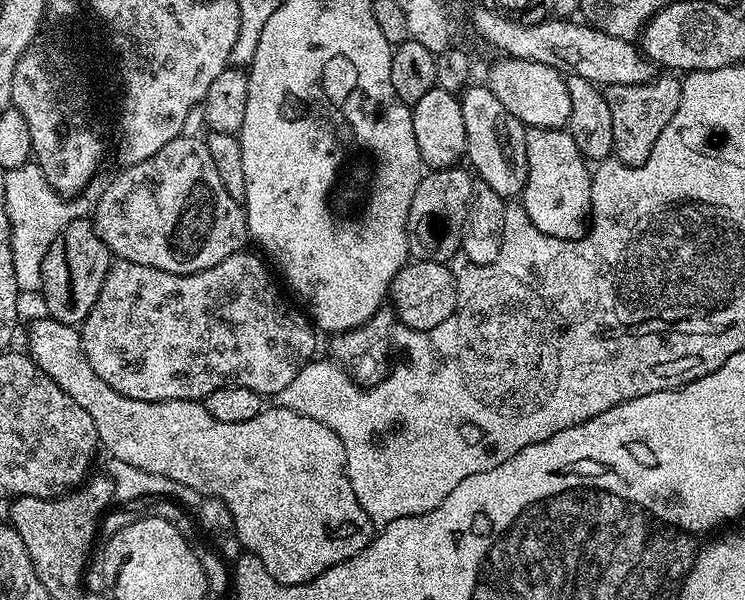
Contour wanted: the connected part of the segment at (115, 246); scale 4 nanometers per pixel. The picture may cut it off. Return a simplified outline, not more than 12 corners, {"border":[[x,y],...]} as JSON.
{"border":[[207,139],[121,167],[94,204],[116,260],[185,276],[249,243]]}

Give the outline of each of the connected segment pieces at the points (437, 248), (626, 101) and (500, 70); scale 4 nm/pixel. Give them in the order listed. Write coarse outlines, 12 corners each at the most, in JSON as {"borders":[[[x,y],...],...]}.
{"borders":[[[473,173],[421,175],[408,215],[408,251],[448,264],[461,251]],[[681,81],[603,89],[615,159],[650,158],[678,110]],[[500,58],[486,86],[528,128],[564,128],[559,68]]]}

